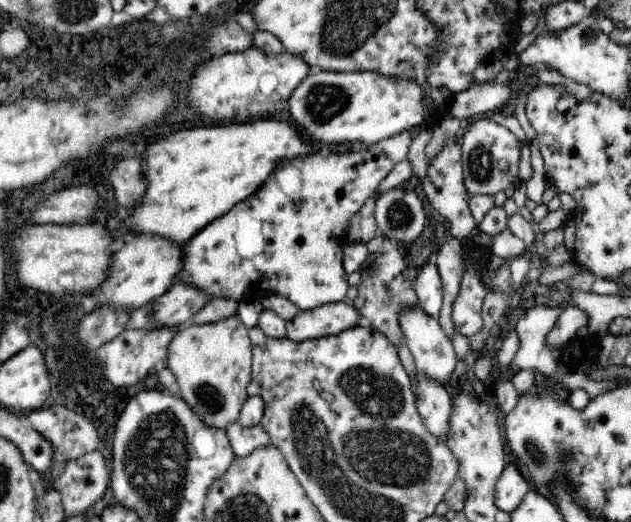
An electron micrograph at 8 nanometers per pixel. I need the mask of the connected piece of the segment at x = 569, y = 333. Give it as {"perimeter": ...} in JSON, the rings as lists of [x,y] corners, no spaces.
{"perimeter":[[[570,305],[565,308],[557,318],[553,329],[547,336],[547,343],[552,345],[563,345],[567,341],[576,339],[578,331],[588,328],[590,324],[590,315],[580,307]]]}

